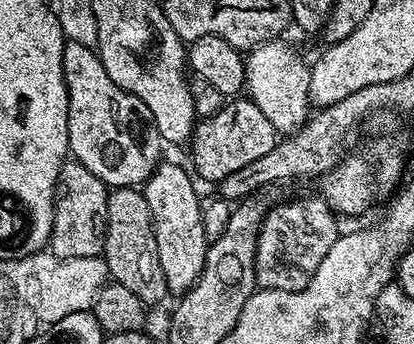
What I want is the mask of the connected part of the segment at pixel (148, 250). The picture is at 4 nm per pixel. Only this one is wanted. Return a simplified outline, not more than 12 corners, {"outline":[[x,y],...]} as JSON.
{"outline":[[110,189],[104,256],[143,305],[168,297],[145,192]]}

